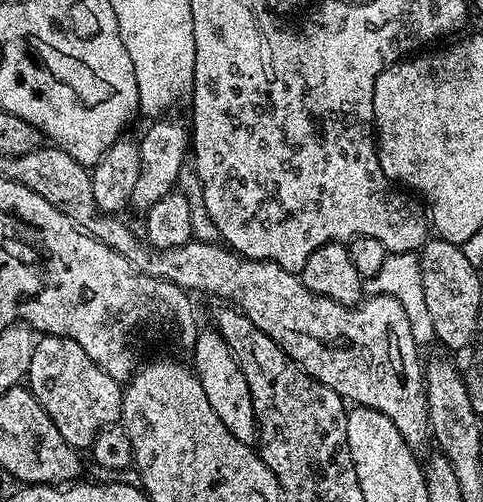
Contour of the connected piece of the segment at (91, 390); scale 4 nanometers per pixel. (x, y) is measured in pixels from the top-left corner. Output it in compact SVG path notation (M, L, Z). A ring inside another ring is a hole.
M53 334L41 337L34 348L26 385L38 404L54 420L54 428L62 432L62 440L81 452L91 447L92 441L107 426L119 419L122 408L121 383L115 382L86 352L82 344Z

